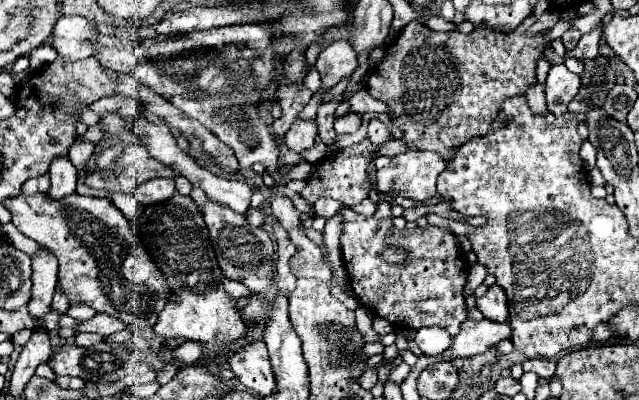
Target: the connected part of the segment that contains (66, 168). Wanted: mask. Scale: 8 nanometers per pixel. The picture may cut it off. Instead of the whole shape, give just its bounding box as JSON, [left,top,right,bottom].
[49,155,77,199]

